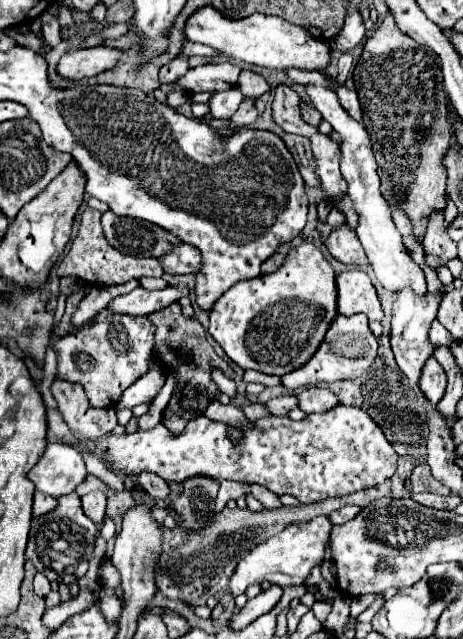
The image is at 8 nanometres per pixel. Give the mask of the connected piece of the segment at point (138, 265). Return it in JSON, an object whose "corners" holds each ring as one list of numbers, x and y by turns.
{"corners":[[90,207,82,213,82,223,80,223,78,235,76,235,70,251,66,253,64,261,58,267,60,277,74,277,74,279,82,279,92,285,118,285,118,283,126,283,134,277,142,277,142,275,160,277,164,273,158,259,152,259,152,257,150,259,136,259,136,257,122,255,120,251,112,249,108,245,108,241,104,239,100,217,102,217,102,213,96,209,90,209]]}

